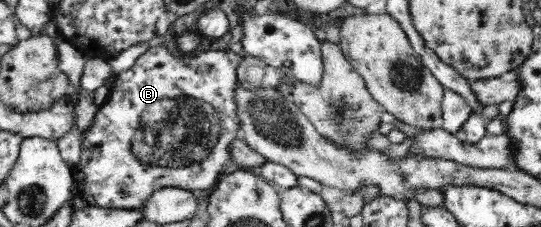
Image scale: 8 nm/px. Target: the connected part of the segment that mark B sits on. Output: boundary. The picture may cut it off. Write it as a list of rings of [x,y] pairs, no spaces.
[[[153,46],[142,54],[127,70],[121,71],[112,80],[110,90],[105,100],[98,105],[98,110],[94,114],[92,124],[81,134],[82,155],[77,166],[72,168],[73,178],[77,179],[79,193],[86,202],[86,206],[95,206],[100,208],[141,208],[144,202],[150,196],[165,187],[177,187],[185,190],[206,190],[210,186],[216,186],[219,178],[224,172],[224,167],[231,159],[231,146],[234,140],[240,138],[241,124],[237,113],[237,100],[235,97],[235,88],[238,86],[236,78],[236,68],[241,58],[231,50],[203,51],[193,56],[183,56],[180,53],[173,53],[168,47]]]

